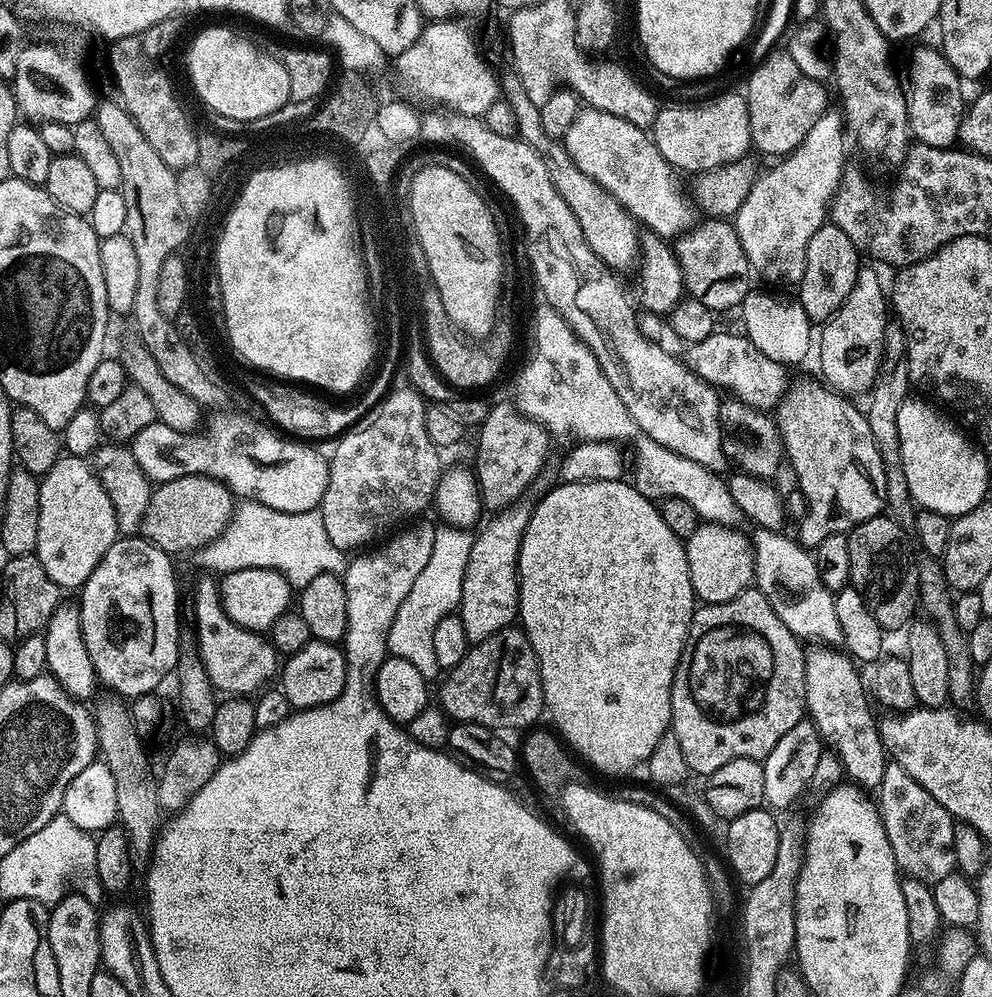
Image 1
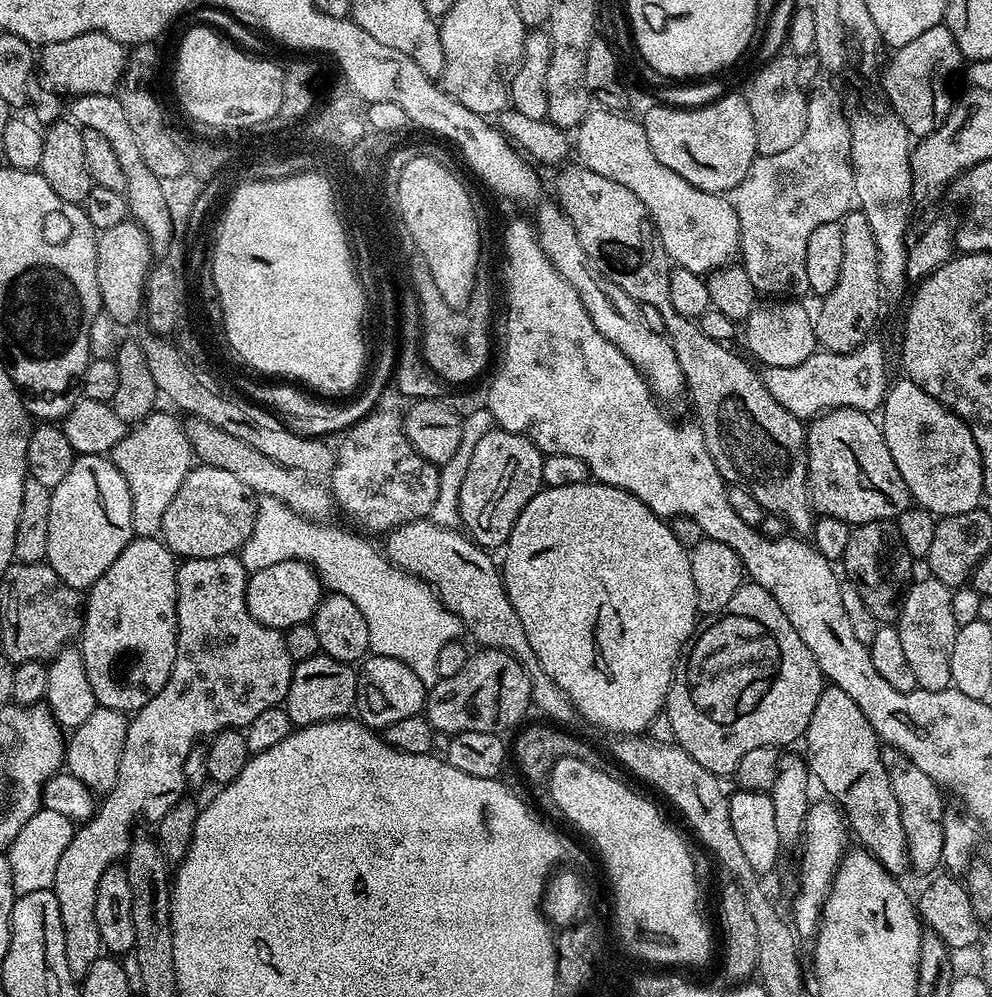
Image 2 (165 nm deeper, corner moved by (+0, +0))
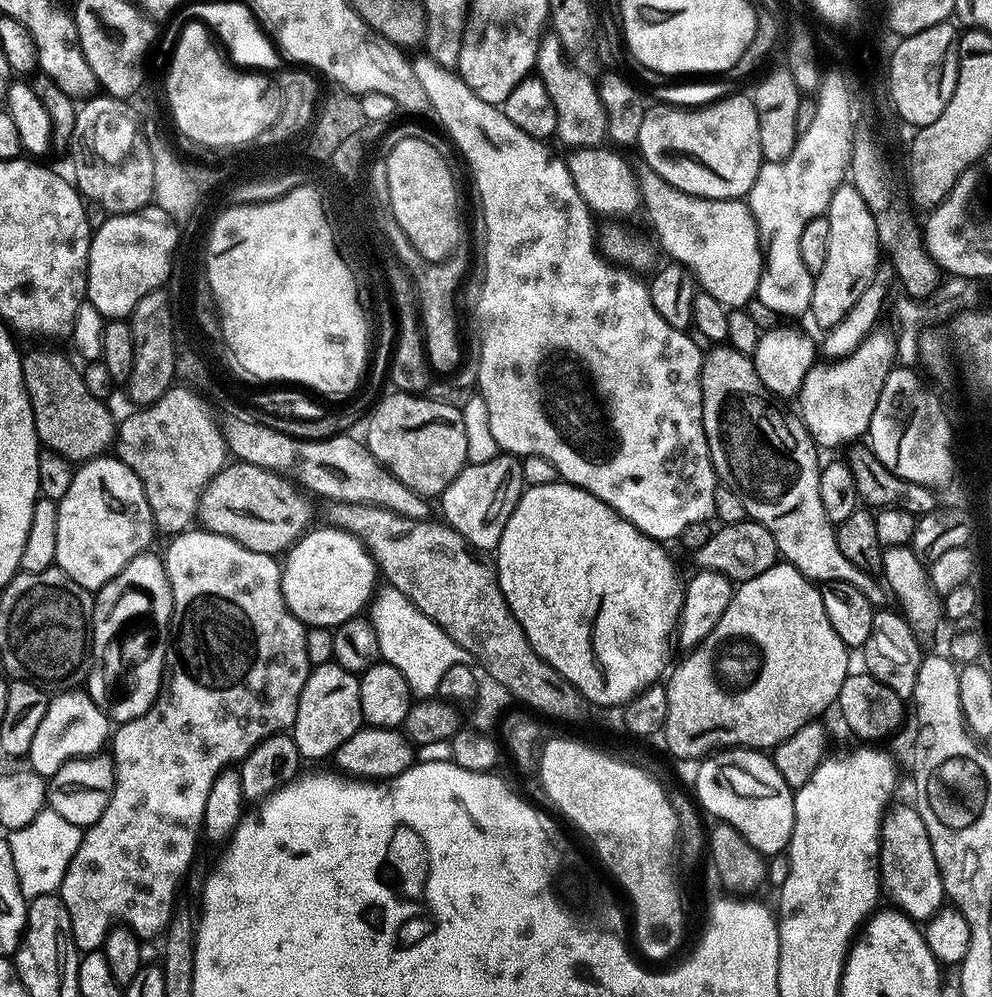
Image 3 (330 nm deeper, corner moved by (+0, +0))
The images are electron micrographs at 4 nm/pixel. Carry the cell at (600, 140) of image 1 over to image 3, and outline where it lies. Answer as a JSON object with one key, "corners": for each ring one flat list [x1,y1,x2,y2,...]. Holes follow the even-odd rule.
{"corners":[[644,170,638,176,640,182,640,199,643,211,648,211,652,224,656,227,655,239,659,247,673,256,677,265,691,272,697,285,710,298,718,298,725,308,744,308,756,294,760,281,760,271,764,269,764,253,760,246,760,231,752,211,743,199,739,200,703,200,700,196,691,196,666,182,654,171]]}

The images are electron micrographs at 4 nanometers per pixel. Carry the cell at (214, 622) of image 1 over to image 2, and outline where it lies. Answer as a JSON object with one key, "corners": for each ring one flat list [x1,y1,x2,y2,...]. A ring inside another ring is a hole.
{"corners":[[239,555,219,556,218,558,198,558,197,560,184,560,176,570,176,661,172,667,170,678,166,682,166,686,162,686,162,690,158,690,158,694,154,698,150,698,150,702,146,702,146,706,142,706,131,717,132,720,128,724,128,729,124,732,124,749,119,749,120,769,117,774,117,782,103,797,104,800,99,801,98,807,93,811,91,820,81,823,79,827,73,831,70,838,70,846,66,846,66,850,62,850,62,858,58,858,58,870,54,874,54,882,51,889,55,892,58,898,58,906,62,910,62,926,64,927,64,937,66,938,66,966,70,966,70,974,74,978,82,978,90,970,90,966,102,955,102,945,100,935,98,934,98,922,94,918,94,910,96,909,96,895,98,894,98,878,102,878,102,874,106,869,114,863,123,861,128,855,128,848,134,839,134,831,136,820,153,820,159,822,167,812,174,807,179,800,185,795,186,781,184,779,184,767,186,766,186,756,194,747,195,736,206,736,212,738,216,733,220,733,224,729,245,729,250,722,254,722,254,718,258,718,258,714,262,714,262,710,270,710,277,706,283,705,286,694,290,690,290,678,294,661,290,658,290,650,286,650,286,642,283,635,277,629,268,628,262,622,258,622,250,614,250,610,246,606,246,586,248,585,248,577,250,573,245,568,244,563,240,560]]}

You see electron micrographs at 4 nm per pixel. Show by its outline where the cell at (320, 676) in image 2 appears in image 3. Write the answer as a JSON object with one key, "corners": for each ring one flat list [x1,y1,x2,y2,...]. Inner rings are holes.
{"corners":[[318,664,309,671,306,686,298,698,298,714,290,734,298,746,301,757,324,760,331,757,365,723,360,701,360,676,348,672,341,664]]}

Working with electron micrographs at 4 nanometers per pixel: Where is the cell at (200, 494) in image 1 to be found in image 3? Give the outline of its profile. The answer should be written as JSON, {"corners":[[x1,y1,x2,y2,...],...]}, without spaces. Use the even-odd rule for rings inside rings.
{"corners":[[229,463,200,495,198,520,207,531,222,534,246,550,258,550,271,556,283,553,304,535,308,524,308,506,301,489,277,472,253,464]]}

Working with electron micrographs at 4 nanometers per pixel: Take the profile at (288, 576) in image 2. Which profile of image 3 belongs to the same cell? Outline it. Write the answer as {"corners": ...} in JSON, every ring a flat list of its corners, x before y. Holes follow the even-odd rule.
{"corners":[[335,526,323,527,305,531,287,549,280,581,286,606,305,626,335,630,339,624,361,615,369,607,377,587,378,569,356,536]]}

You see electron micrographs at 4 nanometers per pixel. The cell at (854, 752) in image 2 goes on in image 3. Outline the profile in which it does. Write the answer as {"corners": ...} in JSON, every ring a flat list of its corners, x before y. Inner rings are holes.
{"corners":[[911,803,900,804,897,808,889,807,880,821,880,887,885,897,893,900,895,907,913,922,926,922,945,903,946,897,942,878,938,870,938,862,934,858,934,850,930,846,930,834,926,834,926,826,922,826,922,818]]}

